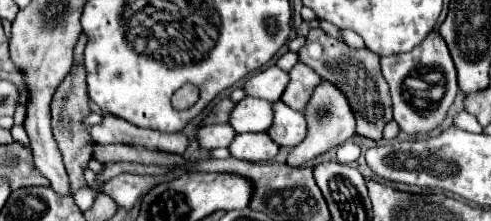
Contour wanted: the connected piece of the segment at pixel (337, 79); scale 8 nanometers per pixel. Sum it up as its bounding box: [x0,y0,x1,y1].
[299,29,391,141]

